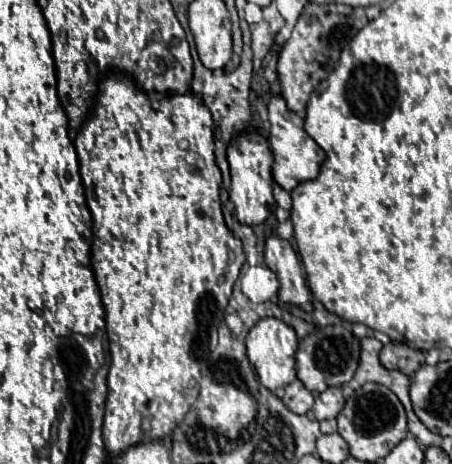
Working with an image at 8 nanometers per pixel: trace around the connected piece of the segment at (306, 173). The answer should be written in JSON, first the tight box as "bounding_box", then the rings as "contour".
{"bounding_box":[269,97,325,193],"contour":[[[273,97],[269,105],[269,121],[271,121],[271,133],[269,133],[269,145],[273,153],[273,179],[279,187],[283,187],[287,193],[291,193],[297,185],[305,181],[313,181],[319,175],[321,161],[325,159],[325,151],[305,133],[303,119],[299,119],[295,113],[289,115],[289,109],[283,101],[283,97]]]}

